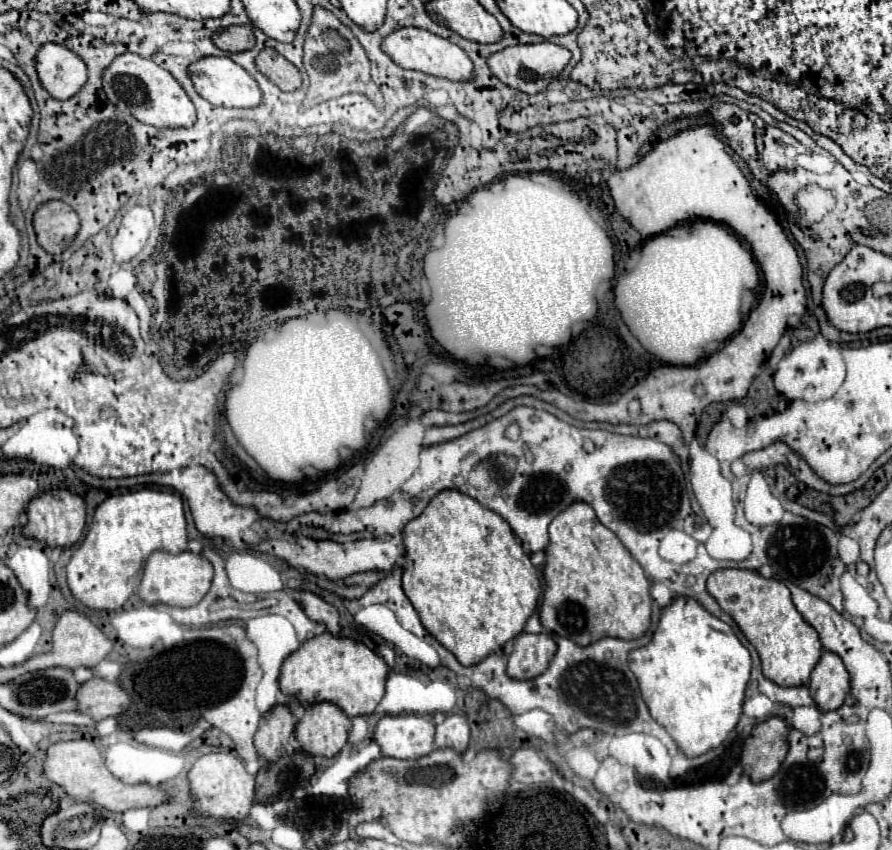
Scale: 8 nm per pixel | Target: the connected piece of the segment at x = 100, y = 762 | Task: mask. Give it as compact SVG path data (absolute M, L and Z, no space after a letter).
M69 740L53 744L47 750L47 762L45 762L45 776L59 784L71 798L93 802L101 808L107 808L111 812L125 812L129 808L141 808L141 806L161 806L169 800L167 792L159 786L151 784L125 784L119 778L115 778L107 766L101 750L91 740Z

